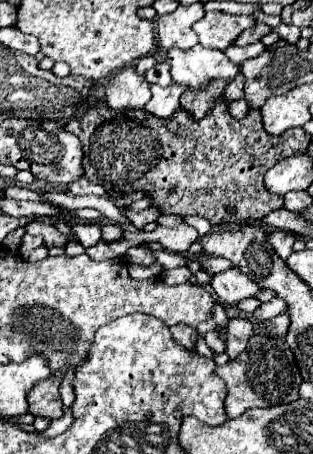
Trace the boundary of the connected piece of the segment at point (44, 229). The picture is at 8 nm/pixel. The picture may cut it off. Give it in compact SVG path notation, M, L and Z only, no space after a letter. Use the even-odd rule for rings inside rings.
M33 222L27 226L27 232L29 234L39 234L43 236L43 244L45 248L55 248L55 246L65 246L67 244L67 238L51 224L41 224L41 222Z

